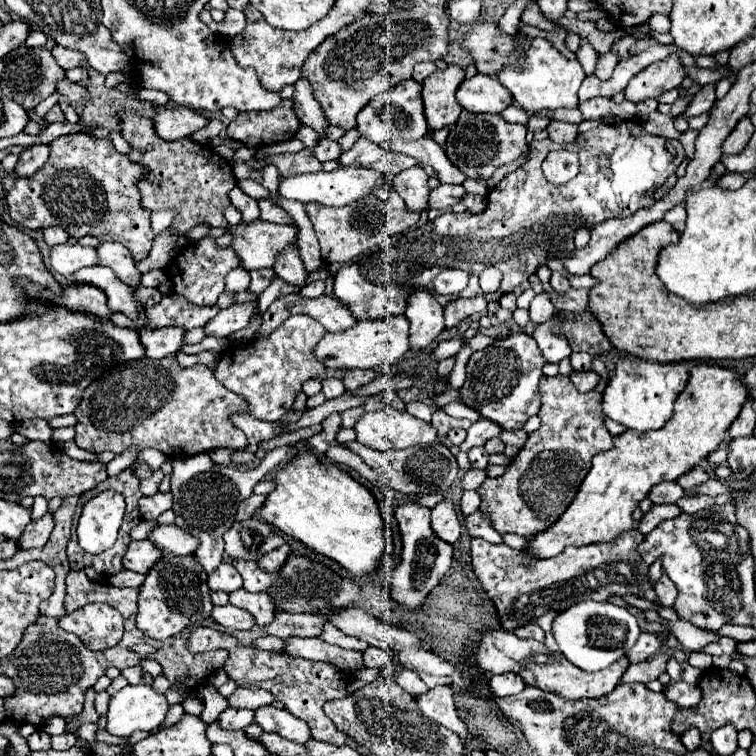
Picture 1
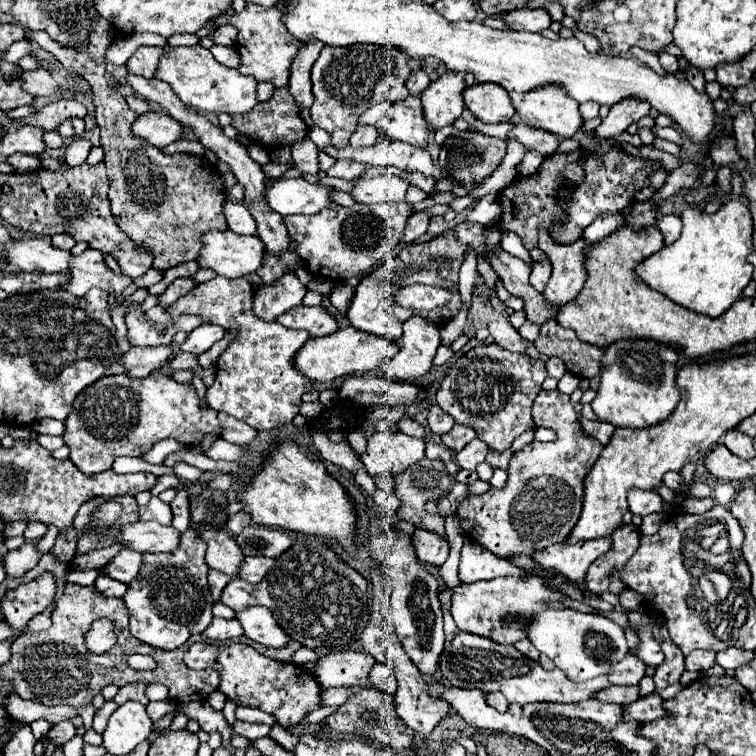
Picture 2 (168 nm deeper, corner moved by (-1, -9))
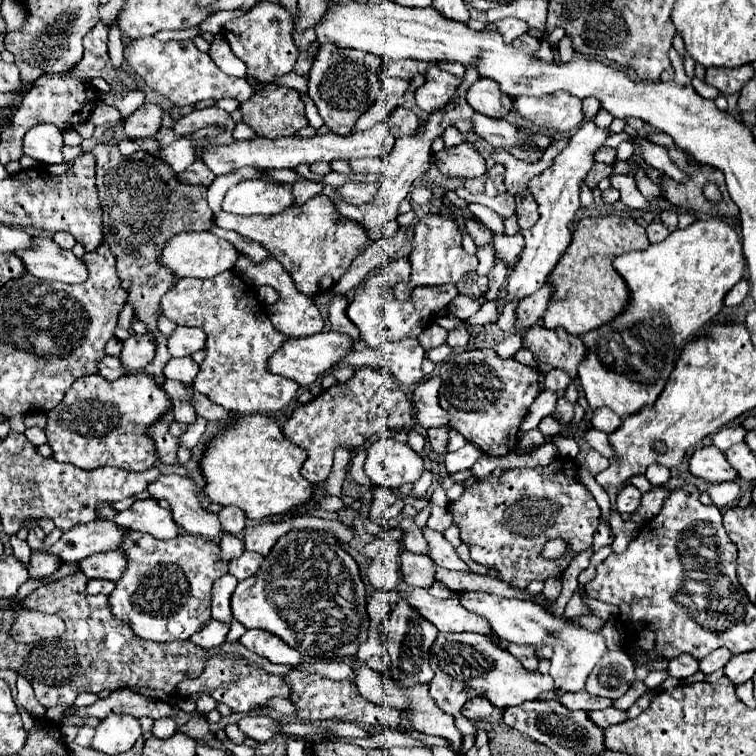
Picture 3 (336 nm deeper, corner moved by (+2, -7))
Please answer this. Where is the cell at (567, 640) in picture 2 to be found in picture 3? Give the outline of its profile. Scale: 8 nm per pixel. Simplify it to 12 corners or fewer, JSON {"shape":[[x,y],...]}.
{"shape":[[478,591],[464,605],[508,643],[550,647],[558,689],[580,691],[608,651],[546,607]]}

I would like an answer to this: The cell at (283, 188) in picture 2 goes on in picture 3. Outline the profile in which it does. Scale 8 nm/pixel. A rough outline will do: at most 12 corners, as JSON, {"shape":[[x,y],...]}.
{"shape":[[290,183],[230,187],[222,209],[276,215],[296,205]]}

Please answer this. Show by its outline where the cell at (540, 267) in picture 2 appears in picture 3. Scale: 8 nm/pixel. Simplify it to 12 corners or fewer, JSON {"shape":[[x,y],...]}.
{"shape":[[582,123],[544,173],[528,181],[540,219],[526,239],[506,301],[546,283],[572,241],[580,187],[612,131]]}

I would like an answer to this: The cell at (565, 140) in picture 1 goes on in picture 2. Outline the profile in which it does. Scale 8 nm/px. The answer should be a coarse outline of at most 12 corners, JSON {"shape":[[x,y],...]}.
{"shape":[[515,123],[507,139],[549,157],[559,139],[549,131]]}

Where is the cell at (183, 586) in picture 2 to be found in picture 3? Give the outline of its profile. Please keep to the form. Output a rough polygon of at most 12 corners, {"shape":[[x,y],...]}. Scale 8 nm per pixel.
{"shape":[[132,531],[108,599],[136,637],[184,641],[208,625],[214,541]]}

